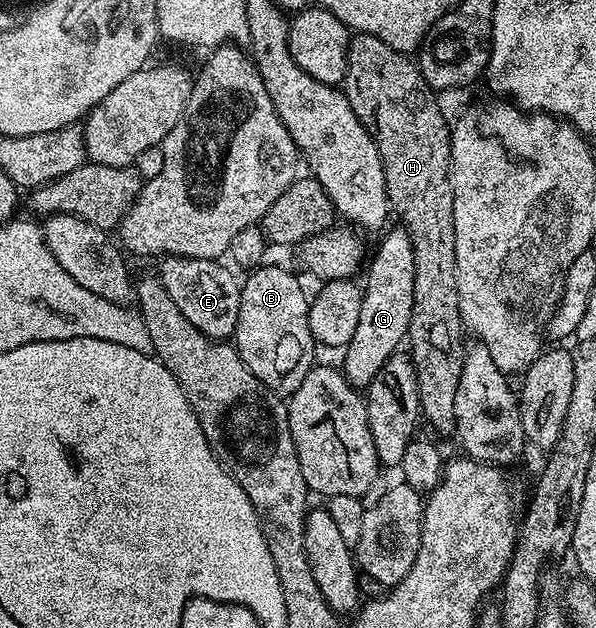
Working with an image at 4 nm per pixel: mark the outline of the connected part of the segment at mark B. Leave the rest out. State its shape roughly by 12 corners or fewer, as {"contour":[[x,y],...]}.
{"contour":[[259,266],[232,339],[250,372],[289,397],[315,366],[310,299]]}

